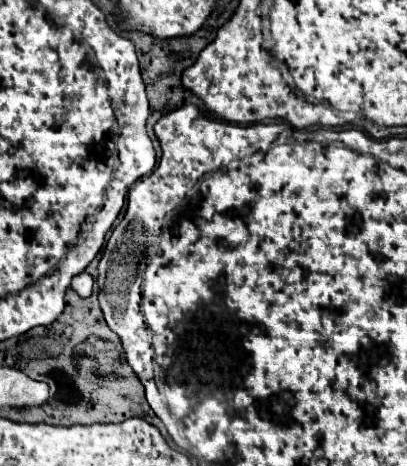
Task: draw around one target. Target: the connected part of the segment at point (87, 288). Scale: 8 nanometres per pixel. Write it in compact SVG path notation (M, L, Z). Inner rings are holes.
M84 270L80 274L76 274L72 278L72 288L82 296L82 298L88 298L92 294L92 284L94 284L94 278Z

